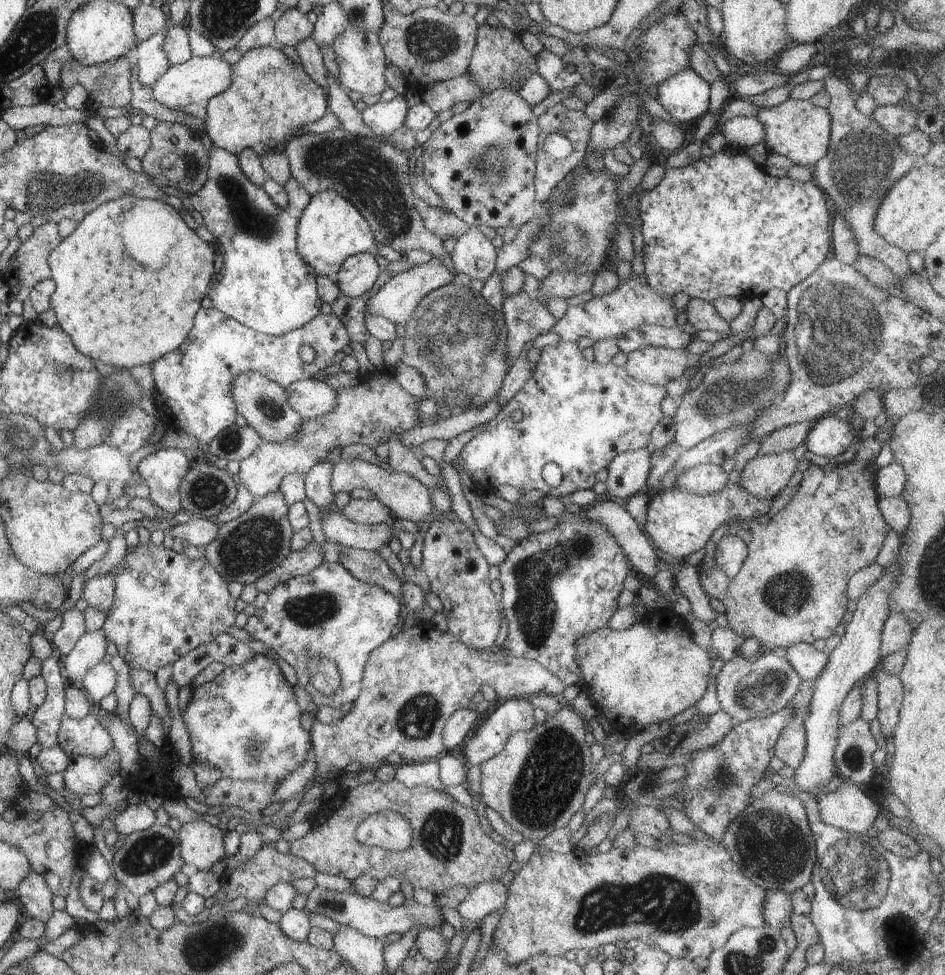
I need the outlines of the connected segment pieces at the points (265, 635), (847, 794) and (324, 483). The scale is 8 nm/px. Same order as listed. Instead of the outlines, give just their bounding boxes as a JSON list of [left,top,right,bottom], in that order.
[[243,561,400,708],[817,782,881,834],[305,449,342,509]]

